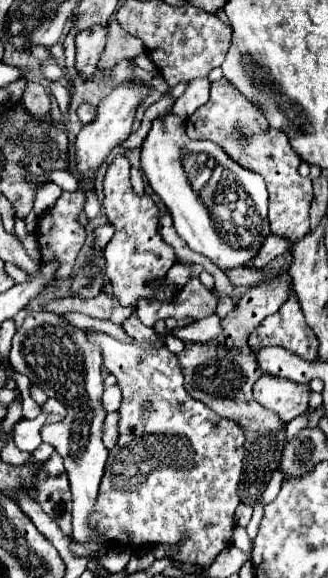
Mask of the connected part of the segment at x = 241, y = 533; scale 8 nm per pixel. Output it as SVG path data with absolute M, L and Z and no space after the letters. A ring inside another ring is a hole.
M236 527L234 535L232 535L232 545L238 547L240 551L250 551L250 539L244 527Z

